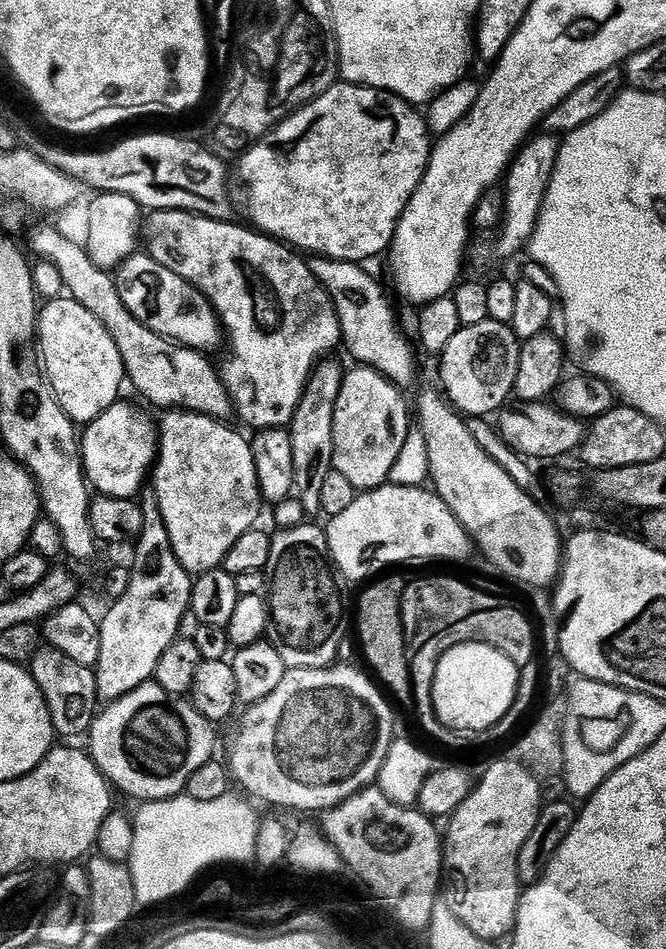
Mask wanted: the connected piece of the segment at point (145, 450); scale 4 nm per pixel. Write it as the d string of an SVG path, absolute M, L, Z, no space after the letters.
M124 403L112 404L83 429L82 459L85 477L93 489L107 490L110 498L130 500L141 495L144 479L149 479L158 459L158 424L142 409Z

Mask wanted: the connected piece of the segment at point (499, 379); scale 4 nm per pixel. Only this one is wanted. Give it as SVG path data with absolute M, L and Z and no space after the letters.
M496 319L478 322L478 326L461 326L458 334L450 338L450 346L446 346L439 357L443 395L450 401L452 408L465 417L491 417L509 403L516 391L522 342L505 321L503 324Z

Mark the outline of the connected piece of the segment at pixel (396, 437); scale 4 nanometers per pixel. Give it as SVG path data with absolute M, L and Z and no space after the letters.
M356 366L345 371L342 390L334 406L334 454L332 467L343 474L357 493L373 492L390 481L390 470L402 454L410 425L405 393L372 368Z

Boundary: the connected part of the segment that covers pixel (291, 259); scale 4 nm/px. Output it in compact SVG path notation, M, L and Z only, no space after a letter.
M157 209L149 211L143 221L142 240L147 246L147 255L199 288L220 317L227 339L228 336L232 339L236 357L222 368L222 375L224 385L232 395L235 415L240 415L252 430L282 428L291 425L304 387L308 384L308 375L318 359L331 353L328 352L331 348L341 347L340 323L332 306L332 297L314 278L305 257L295 256L287 243L236 223L211 220L209 216L180 209Z

